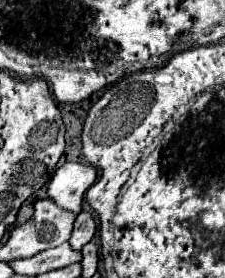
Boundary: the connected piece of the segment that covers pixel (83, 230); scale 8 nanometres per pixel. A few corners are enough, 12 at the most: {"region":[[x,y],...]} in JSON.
{"region":[[81,211],[69,239],[81,249],[93,239],[97,225],[93,215]]}

